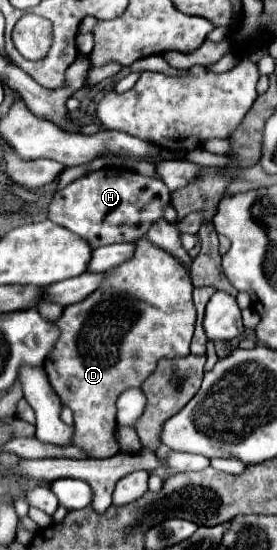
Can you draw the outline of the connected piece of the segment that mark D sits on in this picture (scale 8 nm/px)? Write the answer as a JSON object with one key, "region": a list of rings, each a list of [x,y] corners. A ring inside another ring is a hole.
{"region":[[[147,238],[135,242],[135,252],[131,260],[125,260],[117,268],[105,272],[103,284],[91,292],[85,300],[71,304],[63,310],[61,318],[55,320],[61,336],[53,346],[53,352],[45,358],[45,372],[55,394],[71,408],[75,418],[75,438],[73,444],[83,448],[91,458],[109,458],[119,452],[115,442],[115,400],[117,396],[131,388],[141,386],[141,382],[155,370],[157,360],[187,356],[195,326],[195,306],[191,300],[193,284],[189,270],[173,254],[157,248]]]}

